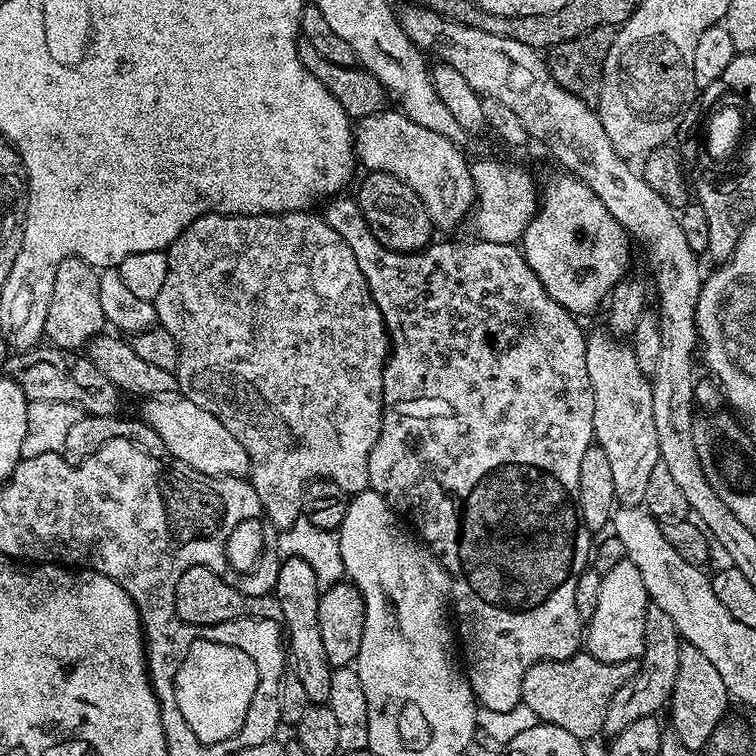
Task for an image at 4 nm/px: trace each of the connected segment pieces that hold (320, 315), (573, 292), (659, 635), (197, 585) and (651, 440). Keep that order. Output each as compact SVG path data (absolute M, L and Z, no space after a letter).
M301 210L299 212L282 212L270 216L220 216L216 212L210 212L207 216L198 218L189 228L185 228L184 233L172 243L171 248L167 249L168 273L166 274L166 282L163 284L162 290L158 290L158 298L154 301L159 327L166 329L170 334L174 334L174 342L178 342L180 361L178 362L174 375L178 385L179 395L185 396L190 402L194 402L194 406L198 406L202 410L210 410L210 414L214 414L214 418L218 418L218 422L222 422L222 426L226 426L226 430L230 430L230 434L234 434L234 438L238 438L238 442L242 442L242 446L248 451L250 482L260 499L260 511L266 517L267 523L276 530L292 528L294 522L301 519L300 503L302 502L302 494L304 493L304 488L311 480L329 480L338 486L342 486L342 490L349 494L362 492L368 488L370 450L374 450L374 446L378 442L380 419L384 413L382 378L384 377L384 366L388 363L388 357L390 355L388 328L384 325L382 314L370 294L368 283L362 274L362 270L358 270L358 258L354 258L354 250L350 250L350 246L346 246L344 239L324 219L319 215L311 216L310 213L311 211Z
M559 174L548 185L543 185L542 199L539 201L532 221L524 228L522 251L530 270L542 282L546 294L554 298L565 310L577 318L584 318L600 303L605 303L606 294L619 280L625 279L628 268L628 242L630 236L622 225L614 220L610 211L602 204L600 198L582 181L571 174Z
M649 603L646 610L646 634L644 635L644 649L636 666L634 678L630 678L610 698L610 706L606 706L606 722L602 732L605 737L617 736L630 722L638 722L638 718L656 716L659 708L669 703L674 690L674 678L678 678L678 650L682 641L674 621L658 606Z
M195 564L182 574L182 578L178 578L178 586L174 590L174 606L181 620L187 624L221 624L241 618L282 621L282 606L278 606L275 595L254 596L251 591L239 592L221 573L219 576L216 572L219 571L215 567Z
M605 332L591 333L586 346L586 370L594 390L592 434L598 447L606 450L606 458L610 458L617 501L624 506L640 506L646 498L650 474L654 466L661 463L654 432L652 381L638 368L631 343Z

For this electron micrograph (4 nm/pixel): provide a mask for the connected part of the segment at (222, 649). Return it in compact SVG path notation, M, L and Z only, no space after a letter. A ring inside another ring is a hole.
M200 642L194 646L180 676L178 676L178 702L184 710L192 738L203 747L219 747L243 735L252 704L263 683L263 668L254 668L246 650L238 646L218 646Z

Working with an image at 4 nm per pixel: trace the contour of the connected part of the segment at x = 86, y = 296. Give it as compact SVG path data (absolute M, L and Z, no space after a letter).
M67 256L54 274L54 290L48 317L44 323L44 335L49 345L69 350L80 350L89 340L105 331L106 321L98 299L100 272L85 260Z

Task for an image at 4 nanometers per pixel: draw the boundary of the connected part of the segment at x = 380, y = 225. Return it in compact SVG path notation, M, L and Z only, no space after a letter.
M368 172L361 182L360 189L354 192L354 199L362 210L362 218L366 226L378 238L382 246L395 252L420 252L433 243L434 225L430 214L426 214L426 206L422 206L422 198L406 186L406 182L398 182L385 172Z

